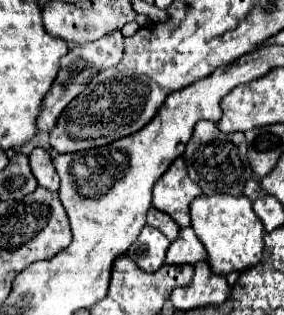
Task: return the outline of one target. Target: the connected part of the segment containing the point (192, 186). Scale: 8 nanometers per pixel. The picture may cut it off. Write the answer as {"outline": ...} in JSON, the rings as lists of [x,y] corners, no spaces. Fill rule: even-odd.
{"outline":[[[178,157],[172,167],[154,185],[152,205],[168,213],[180,227],[190,227],[190,201],[200,195],[200,187],[188,177],[184,159]]]}

